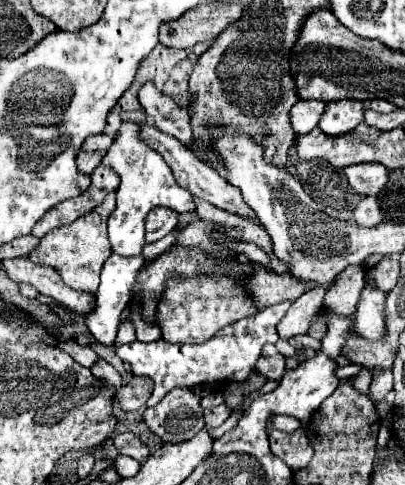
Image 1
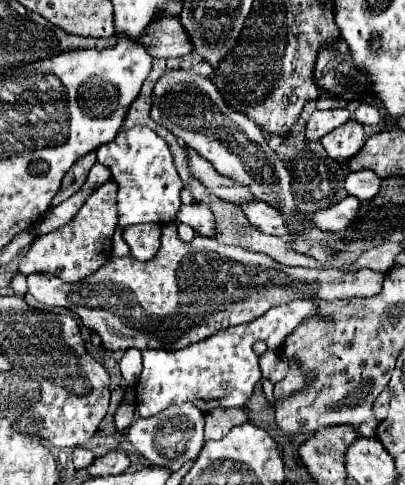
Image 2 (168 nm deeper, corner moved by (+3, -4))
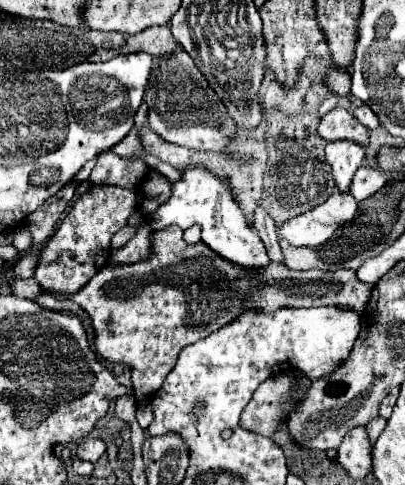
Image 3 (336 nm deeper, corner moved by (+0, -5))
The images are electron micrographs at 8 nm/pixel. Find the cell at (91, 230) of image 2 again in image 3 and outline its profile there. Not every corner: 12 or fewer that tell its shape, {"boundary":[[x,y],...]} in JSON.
{"boundary":[[88,189],[44,245],[34,279],[76,293],[136,211],[132,189]]}

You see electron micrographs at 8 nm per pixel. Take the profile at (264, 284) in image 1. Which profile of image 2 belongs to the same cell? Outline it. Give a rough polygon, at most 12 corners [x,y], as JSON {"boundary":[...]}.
{"boundary":[[177,222],[149,262],[29,274],[103,348],[181,350],[291,300],[369,298],[383,274],[291,268]]}

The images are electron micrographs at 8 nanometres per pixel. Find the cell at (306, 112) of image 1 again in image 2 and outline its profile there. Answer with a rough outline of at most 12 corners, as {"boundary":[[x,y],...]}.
{"boundary":[[345,108],[315,110],[307,140],[319,140],[351,120]]}

